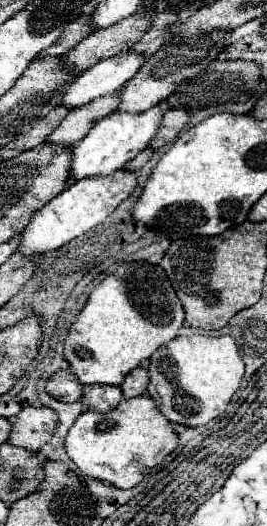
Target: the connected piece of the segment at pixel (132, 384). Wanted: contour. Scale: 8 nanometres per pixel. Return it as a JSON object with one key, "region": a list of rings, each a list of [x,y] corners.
{"region":[[[136,367],[134,371],[130,371],[124,379],[124,383],[120,385],[122,387],[122,393],[124,397],[140,397],[146,393],[148,389],[148,371],[142,369],[142,367]]]}

